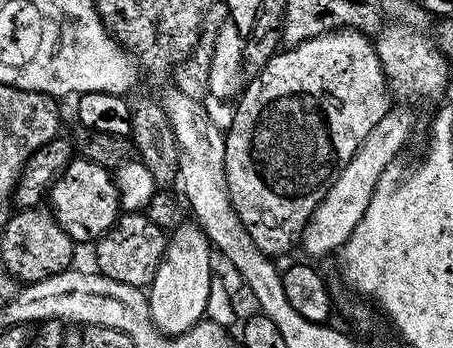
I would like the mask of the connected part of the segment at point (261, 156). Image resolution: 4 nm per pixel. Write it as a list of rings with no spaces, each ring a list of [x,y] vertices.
[[[348,28],[320,34],[311,40],[301,42],[298,46],[282,49],[274,58],[267,60],[267,64],[262,70],[256,71],[250,78],[253,79],[250,82],[248,79],[247,85],[236,99],[237,111],[234,112],[233,119],[229,122],[229,130],[224,131],[227,188],[231,196],[231,204],[239,216],[239,220],[243,220],[243,228],[247,228],[251,240],[255,240],[257,247],[265,254],[278,256],[277,254],[283,253],[292,242],[294,245],[300,239],[306,224],[309,223],[309,217],[313,215],[315,208],[323,200],[323,196],[327,196],[333,181],[355,156],[355,152],[361,147],[363,140],[367,140],[367,134],[371,132],[371,128],[375,128],[375,124],[379,124],[379,120],[383,120],[383,116],[389,111],[391,105],[391,87],[388,79],[385,78],[385,69],[381,66],[376,45],[371,41],[370,35]]]

